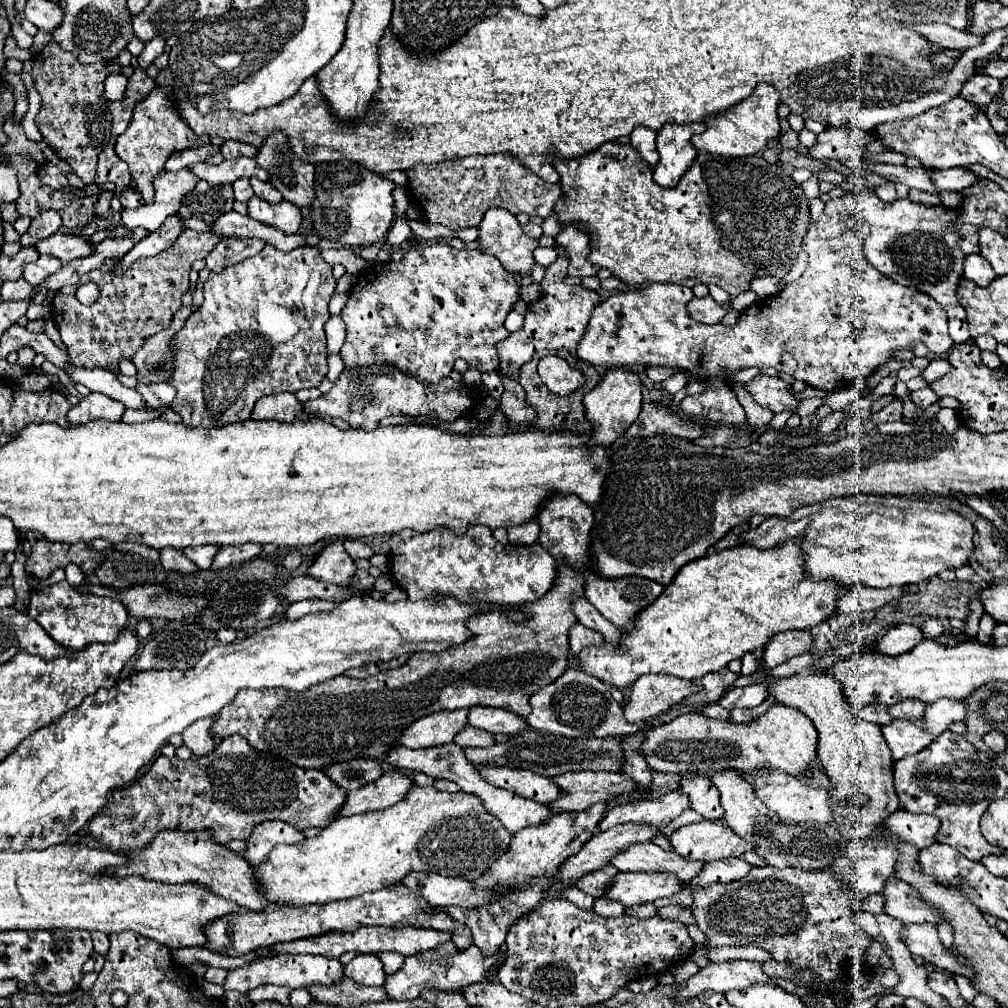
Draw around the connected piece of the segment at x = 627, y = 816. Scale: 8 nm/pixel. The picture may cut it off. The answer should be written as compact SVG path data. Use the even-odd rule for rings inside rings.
M673 791L661 799L641 799L633 803L615 805L599 823L599 831L607 831L621 823L645 823L657 829L667 827L669 821L679 817L689 807L689 797L685 793Z

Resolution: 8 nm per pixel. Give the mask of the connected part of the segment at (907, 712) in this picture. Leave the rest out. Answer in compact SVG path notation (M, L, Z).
M901 701L893 707L889 707L889 715L895 719L909 719L909 721L919 721L921 713L923 713L925 705L921 705L921 701Z

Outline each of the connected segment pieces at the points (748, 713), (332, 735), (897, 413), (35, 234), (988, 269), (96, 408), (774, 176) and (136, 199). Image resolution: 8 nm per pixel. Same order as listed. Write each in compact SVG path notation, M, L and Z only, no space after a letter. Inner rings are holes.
M767 699L761 707L753 707L753 709L733 709L731 711L731 719L733 723L749 723L749 721L755 721L757 717L761 717L771 705L771 699Z
M561 559L557 561L559 561L559 577L553 589L539 601L521 607L529 615L529 621L521 625L511 623L499 611L491 611L487 615L477 615L467 621L469 631L475 635L473 639L465 641L465 645L457 645L437 655L413 653L413 657L409 657L409 661L403 667L381 671L379 675L367 677L363 681L341 675L321 685L311 685L301 693L293 693L289 689L263 689L263 691L241 689L241 693L237 693L237 697L229 705L225 705L225 709L221 709L219 719L215 721L211 733L215 737L227 737L239 733L255 749L273 755L281 753L289 763L299 767L321 769L329 761L347 761L353 757L381 759L393 745L397 745L397 739L407 725L411 725L417 717L443 709L453 711L453 709L469 709L473 705L483 705L483 707L499 707L525 719L531 713L529 697L535 695L541 687L553 683L567 669L567 659L569 659L567 633L569 627L577 623L577 617L569 605L571 597L583 595L581 573L573 573L573 569L569 569Z
M895 397L893 403L883 407L879 413L873 413L873 423L885 423L885 421L899 421L903 413L903 401Z
M45 211L39 217L35 217L27 229L27 233L21 235L21 245L31 247L39 239L45 239L61 229L61 215L55 211Z
M971 255L965 257L965 277L975 281L979 287L985 287L995 279L995 273L989 261L985 261L981 255Z
M89 393L69 411L71 425L83 425L97 419L111 419L117 421L125 413L125 405L113 401L111 397L105 397L103 393Z
M617 143L601 145L597 151L585 155L585 157L577 157L577 159L569 159L569 161L553 161L553 167L561 175L561 193L563 193L563 197L555 205L555 213L559 217L559 223L561 225L571 223L573 227L579 227L585 233L589 233L591 235L589 261L597 267L609 269L613 273L613 277L621 279L623 283L627 283L631 287L641 287L643 283L677 283L677 285L685 285L685 287L695 287L695 285L703 283L703 285L717 285L723 291L727 291L731 297L737 297L739 293L749 291L751 279L755 279L755 277L769 277L771 275L771 277L783 279L791 271L791 265L793 265L797 253L803 251L803 239L807 237L809 223L811 223L809 201L807 201L803 189L789 175L785 175L779 165L767 163L763 159L763 155L759 155L759 153L749 155L749 157L731 159L731 157L713 155L709 151L697 151L693 165L685 171L685 175L681 177L681 181L675 189L659 187L653 181L653 169L649 165L645 165L645 161L641 161L641 157L631 149L631 145L617 145Z
M127 187L127 189L125 189L125 201L123 201L123 207L125 207L125 209L131 209L131 207L139 207L139 205L143 205L141 193L135 191L135 189L131 189L131 187Z

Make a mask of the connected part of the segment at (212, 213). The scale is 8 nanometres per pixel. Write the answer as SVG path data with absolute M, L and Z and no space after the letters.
M199 181L193 193L185 197L179 217L197 217L207 223L217 221L223 213L233 211L233 187L231 185L209 185L207 181Z

